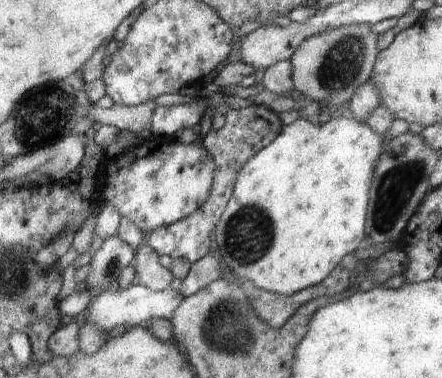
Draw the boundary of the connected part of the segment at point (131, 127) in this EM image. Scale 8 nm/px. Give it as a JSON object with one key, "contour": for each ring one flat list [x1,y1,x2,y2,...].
{"contour":[[155,101,139,106,123,106,113,103,112,107,101,108,92,105,90,110,90,118,96,125,108,124,117,127,122,131,132,131,132,133,142,133,142,141,160,137,154,135,151,130,151,117,155,108]]}

